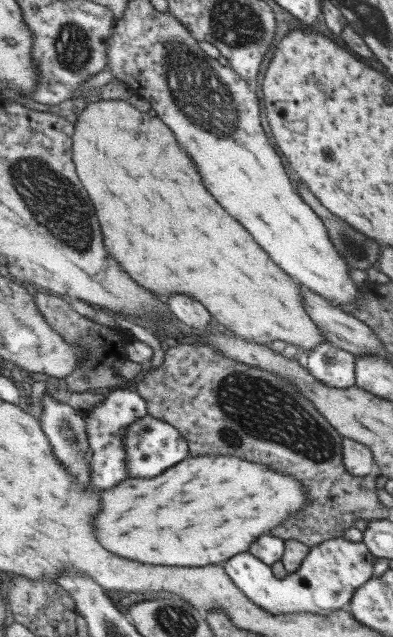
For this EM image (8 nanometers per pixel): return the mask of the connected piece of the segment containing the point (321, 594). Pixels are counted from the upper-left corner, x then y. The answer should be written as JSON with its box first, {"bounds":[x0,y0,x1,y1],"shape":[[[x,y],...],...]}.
{"bounds":[226,537,376,615],"shape":[[[338,537],[309,548],[298,569],[286,574],[282,579],[276,579],[271,573],[270,566],[246,551],[232,557],[232,561],[226,563],[226,569],[228,577],[236,581],[236,587],[250,601],[256,601],[256,605],[272,614],[310,612],[328,615],[349,603],[354,590],[372,577],[375,561],[376,557],[366,549],[362,541],[350,543],[343,537]]]}

